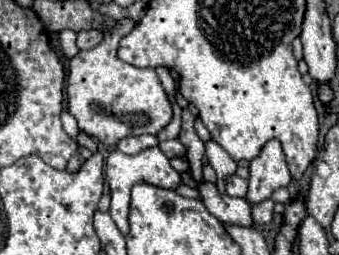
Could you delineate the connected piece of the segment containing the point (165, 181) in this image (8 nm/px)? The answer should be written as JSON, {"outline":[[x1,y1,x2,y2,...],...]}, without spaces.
{"outline":[[114,149,108,159,106,159,106,179,112,191,112,203,110,203,110,215,118,229,126,235,128,233,128,213,130,213,130,189,136,183,150,183,156,187,166,187,166,189,176,189,180,185,180,175,170,167,168,157,160,149,146,149,140,151,138,155,124,155,122,151]]}

